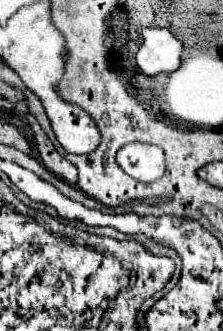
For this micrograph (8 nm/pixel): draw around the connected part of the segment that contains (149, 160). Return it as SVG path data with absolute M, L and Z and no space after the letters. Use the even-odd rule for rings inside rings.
M132 142L116 154L118 166L140 182L154 182L164 174L164 152L158 146Z

